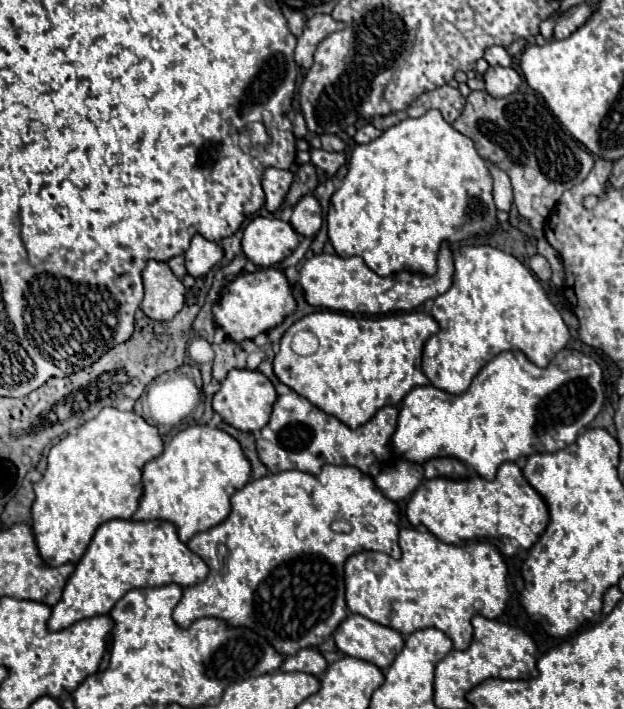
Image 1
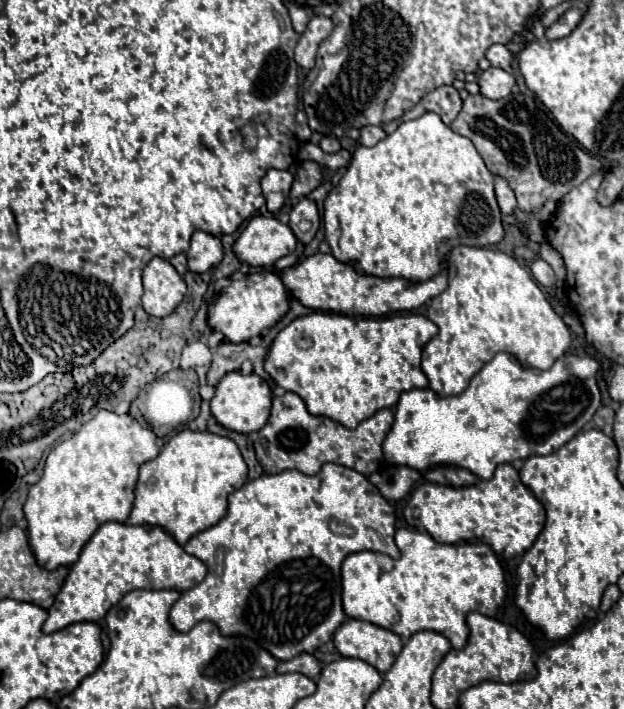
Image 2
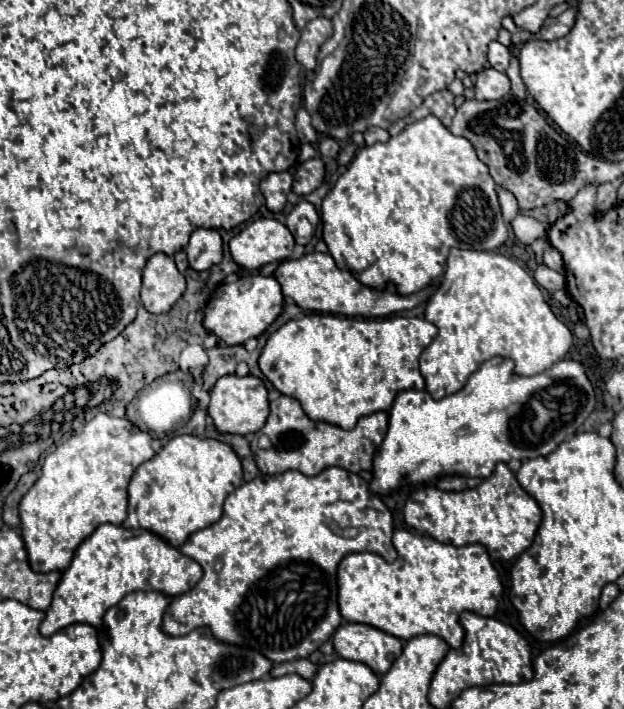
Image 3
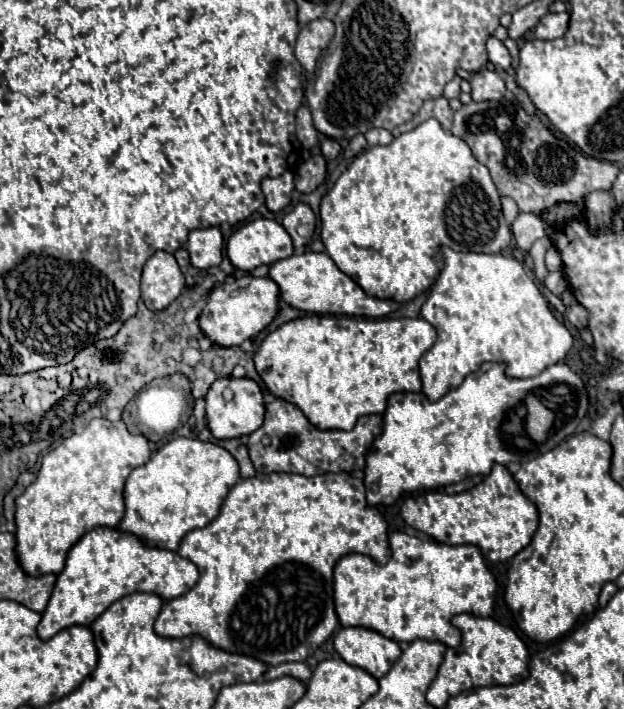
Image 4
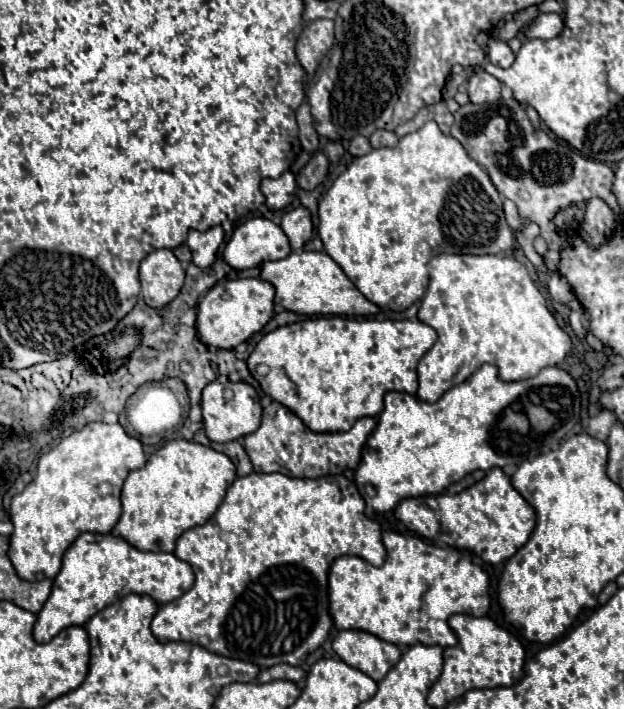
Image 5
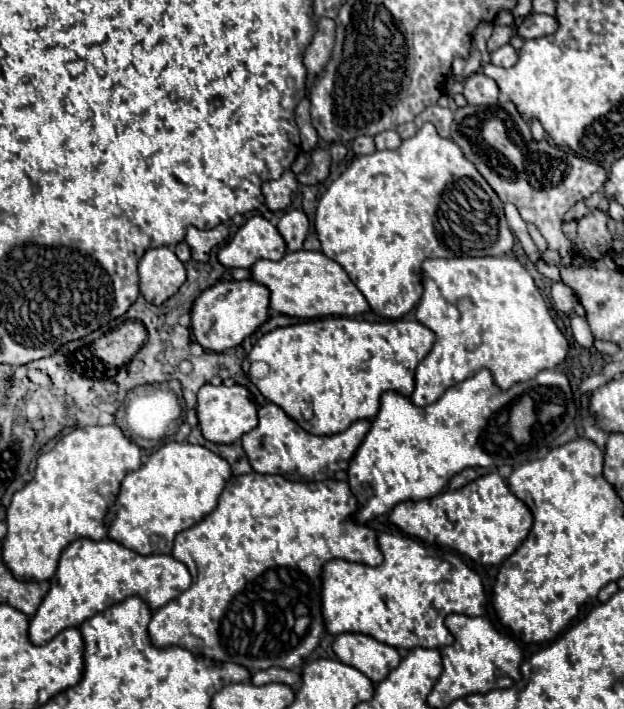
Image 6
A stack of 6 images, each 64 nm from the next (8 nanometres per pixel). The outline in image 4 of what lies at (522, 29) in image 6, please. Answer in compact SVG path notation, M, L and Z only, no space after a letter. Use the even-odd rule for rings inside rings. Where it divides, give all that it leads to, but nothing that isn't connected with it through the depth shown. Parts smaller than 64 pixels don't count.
M562 12L562 14L546 14L538 22L538 28L534 30L534 36L540 38L540 40L560 38L568 30L568 24L570 24L570 14L568 12Z

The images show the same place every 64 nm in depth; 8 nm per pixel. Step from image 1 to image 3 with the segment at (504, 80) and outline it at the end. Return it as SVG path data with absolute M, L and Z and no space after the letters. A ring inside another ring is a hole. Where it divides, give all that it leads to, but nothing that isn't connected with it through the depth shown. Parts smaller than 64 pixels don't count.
M494 68L480 70L476 74L474 88L478 100L500 100L506 94L510 94L510 78L504 72L498 72Z

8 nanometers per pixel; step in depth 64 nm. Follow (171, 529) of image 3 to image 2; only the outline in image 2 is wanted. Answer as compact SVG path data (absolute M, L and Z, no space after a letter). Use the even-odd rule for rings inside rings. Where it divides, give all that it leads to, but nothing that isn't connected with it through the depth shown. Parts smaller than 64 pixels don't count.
M182 430L168 440L154 460L140 466L134 508L128 522L160 524L184 546L196 532L224 518L224 512L228 512L228 494L244 484L246 474L248 466L236 442L212 432Z

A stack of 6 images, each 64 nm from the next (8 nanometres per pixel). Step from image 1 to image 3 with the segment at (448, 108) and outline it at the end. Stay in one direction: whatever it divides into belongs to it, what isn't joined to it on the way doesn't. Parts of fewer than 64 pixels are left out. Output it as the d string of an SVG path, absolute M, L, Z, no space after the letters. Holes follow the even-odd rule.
M440 90L434 92L432 96L428 96L422 106L426 108L426 112L434 114L436 118L440 118L440 122L448 128L452 124L452 118L456 114L456 106L454 106L454 94L450 90Z

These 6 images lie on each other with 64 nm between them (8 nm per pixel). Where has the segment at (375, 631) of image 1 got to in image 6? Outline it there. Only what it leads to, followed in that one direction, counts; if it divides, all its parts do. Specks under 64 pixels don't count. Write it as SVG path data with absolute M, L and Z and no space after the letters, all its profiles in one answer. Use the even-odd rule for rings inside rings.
M356 632L338 634L334 638L332 650L344 664L358 668L374 684L384 680L388 672L396 668L396 664L400 664L400 654L394 646L378 642L366 634Z

